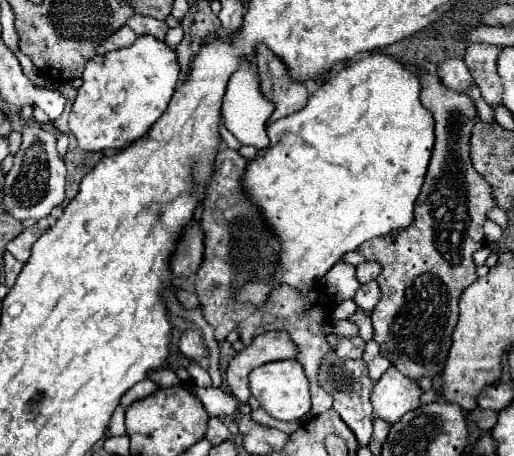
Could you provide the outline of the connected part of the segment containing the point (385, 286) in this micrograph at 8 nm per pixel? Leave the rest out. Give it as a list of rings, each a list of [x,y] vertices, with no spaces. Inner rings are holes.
[[[405,63],[421,81],[421,103],[425,109],[431,111],[435,119],[435,147],[429,161],[427,177],[421,187],[417,205],[415,205],[415,219],[403,231],[393,231],[389,235],[377,237],[361,245],[359,253],[367,257],[367,261],[377,261],[383,271],[377,277],[381,287],[381,299],[371,313],[373,327],[375,327],[375,341],[381,345],[381,353],[389,357],[389,361],[405,375],[413,379],[421,377],[437,377],[443,369],[443,361],[449,353],[451,335],[459,319],[459,299],[467,285],[477,279],[473,253],[485,247],[483,223],[487,219],[487,211],[495,207],[493,195],[489,193],[489,183],[473,169],[469,157],[469,133],[475,117],[473,101],[457,91],[447,89],[441,79],[419,65]]]

